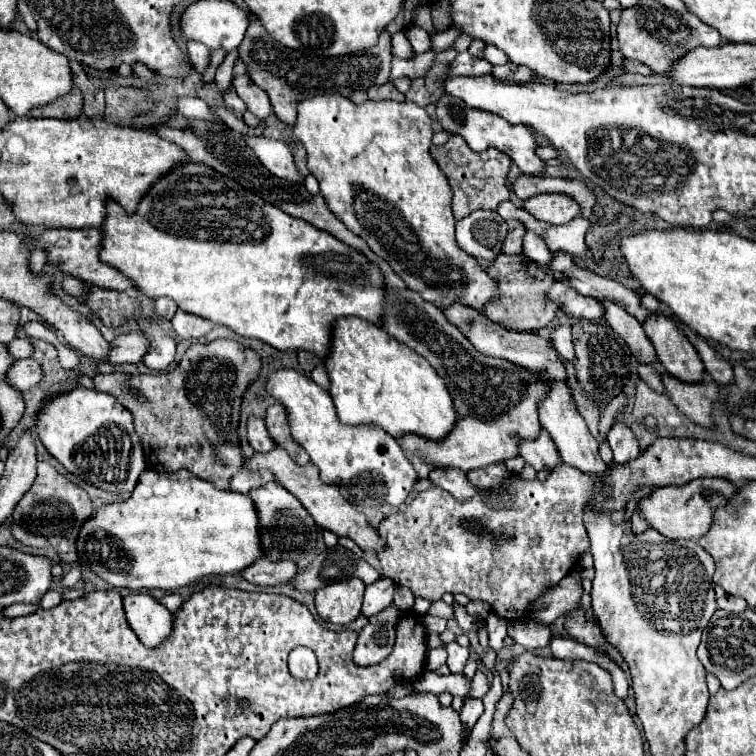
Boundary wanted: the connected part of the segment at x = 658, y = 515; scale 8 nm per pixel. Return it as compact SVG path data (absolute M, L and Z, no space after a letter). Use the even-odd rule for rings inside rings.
M698 478L686 486L664 486L654 490L650 496L638 500L638 514L648 522L650 528L658 530L670 540L688 540L700 538L708 532L712 524L712 510L722 506L730 494L736 492L736 486L722 478Z

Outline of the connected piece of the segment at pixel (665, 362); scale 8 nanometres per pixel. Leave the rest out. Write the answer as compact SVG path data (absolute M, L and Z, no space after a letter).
M650 314L642 324L646 336L656 348L656 356L668 374L682 382L700 382L704 364L690 344L688 336L680 330L678 320L668 314Z

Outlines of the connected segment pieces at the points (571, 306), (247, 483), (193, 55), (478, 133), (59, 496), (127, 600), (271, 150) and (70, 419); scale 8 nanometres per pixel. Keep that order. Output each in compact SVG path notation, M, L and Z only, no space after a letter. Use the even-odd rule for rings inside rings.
M554 280L546 298L556 302L558 310L574 320L596 320L602 316L602 304L598 304L598 300L574 292L574 288L570 288L564 280Z
M240 470L238 474L234 474L230 478L230 488L228 490L240 492L240 494L248 494L252 488L258 488L258 486L270 482L270 480L274 480L270 476L270 472L242 472Z
M188 44L188 58L190 58L190 64L192 68L202 74L208 66L208 58L210 58L210 52L206 52L206 48L202 48L200 44Z
M446 92L436 102L436 120L442 124L442 128L446 132L460 134L474 152L482 152L490 146L498 148L500 152L508 154L524 174L538 174L544 168L544 162L534 154L536 136L524 124L510 124L492 112L470 108L470 106L462 104L462 100L456 100L456 96L450 96Z
M38 462L38 476L30 492L26 492L26 496L18 502L18 508L14 510L12 534L24 546L54 548L62 562L76 562L78 554L74 552L74 544L78 538L78 530L82 522L92 516L92 512L94 504L80 486L66 480L52 464Z
M146 592L124 596L124 612L132 632L144 646L158 646L172 630L172 612Z
M266 136L260 138L246 138L246 146L254 152L258 162L276 178L290 180L290 182L302 182L294 168L292 152L286 142L270 140Z
M82 386L54 394L36 412L34 432L68 472L108 492L132 492L140 472L146 468L132 416L110 394L86 390Z

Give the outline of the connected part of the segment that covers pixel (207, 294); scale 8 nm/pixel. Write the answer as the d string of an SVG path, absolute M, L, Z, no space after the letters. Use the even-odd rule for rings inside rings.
M184 162L174 166L168 174L160 176L150 190L140 198L138 208L134 214L128 214L118 202L114 200L106 200L106 218L100 226L102 230L102 242L100 242L100 262L114 266L118 272L122 272L126 278L132 280L134 288L156 300L156 298L172 298L178 308L182 312L200 316L204 320L210 320L214 324L222 324L232 328L236 334L246 336L246 338L256 338L262 340L270 346L274 346L276 350L308 350L314 352L316 356L326 356L328 348L330 348L330 334L332 334L332 324L336 318L340 316L358 316L364 318L368 322L376 322L380 324L380 316L382 316L382 300L384 300L384 282L382 282L382 274L378 272L378 268L370 266L370 262L360 254L354 252L352 248L346 248L340 240L334 240L334 236L330 236L328 232L322 232L318 228L314 228L312 224L306 224L304 220L292 218L284 212L280 212L276 206L264 202L262 198L258 198L256 194L248 192L246 188L242 188L238 182L234 182L228 176L222 176L220 172L216 172L214 168L206 166L206 164L196 164L196 162Z

